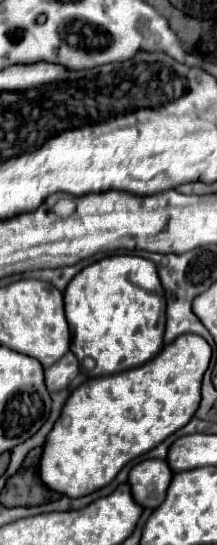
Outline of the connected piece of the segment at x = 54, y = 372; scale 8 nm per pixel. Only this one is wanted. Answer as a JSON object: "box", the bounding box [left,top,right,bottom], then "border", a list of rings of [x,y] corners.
{"box":[44,352,80,392],"border":[[[72,352],[64,354],[56,364],[52,364],[50,368],[44,370],[48,392],[58,392],[58,390],[66,388],[78,376],[78,370],[80,370],[78,358]]]}

